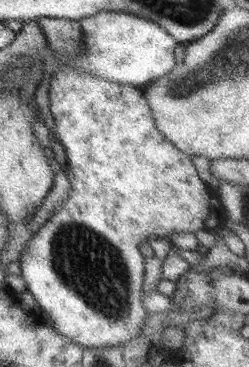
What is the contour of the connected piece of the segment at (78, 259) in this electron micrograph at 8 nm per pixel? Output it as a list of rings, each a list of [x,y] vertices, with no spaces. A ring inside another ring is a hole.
[[[66,69],[65,71],[58,71],[51,80],[49,84],[49,94],[50,98],[50,110],[52,112],[52,116],[54,118],[54,122],[56,125],[56,129],[58,131],[58,135],[60,137],[61,144],[66,153],[67,160],[67,178],[69,179],[70,187],[69,197],[64,201],[64,205],[62,207],[58,207],[58,209],[52,213],[52,217],[46,221],[46,223],[39,229],[39,231],[28,241],[26,244],[26,249],[24,249],[24,253],[22,253],[22,257],[20,257],[20,266],[22,271],[22,279],[26,282],[26,286],[28,287],[27,292],[30,295],[34,296],[36,299],[36,303],[40,305],[40,309],[42,309],[42,318],[48,317],[48,320],[52,321],[50,325],[58,334],[64,336],[64,338],[68,340],[72,340],[72,342],[77,343],[83,349],[102,349],[107,347],[118,347],[120,345],[124,345],[124,343],[128,341],[132,341],[132,338],[138,339],[139,332],[141,332],[142,328],[144,328],[144,322],[146,320],[146,309],[142,304],[142,294],[143,294],[143,281],[145,278],[145,257],[138,250],[138,245],[142,244],[142,242],[148,242],[148,240],[152,240],[152,238],[167,238],[170,240],[171,235],[174,232],[192,232],[195,234],[196,231],[199,230],[208,230],[213,232],[216,228],[222,226],[222,221],[226,216],[224,207],[220,202],[219,196],[217,195],[215,189],[205,183],[200,177],[195,164],[191,161],[187,154],[184,154],[179,148],[176,148],[158,129],[149,105],[149,102],[146,100],[144,93],[141,88],[135,87],[132,85],[123,85],[114,81],[109,81],[108,79],[101,79],[96,75],[90,75],[85,72],[75,71],[74,69]]]

